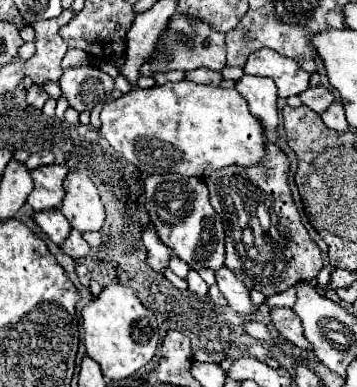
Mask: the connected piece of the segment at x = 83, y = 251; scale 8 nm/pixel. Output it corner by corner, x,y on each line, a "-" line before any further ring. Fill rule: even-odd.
71,231
71,235
69,235
69,239
61,245
61,249
67,253
67,255
71,255
73,259
81,259
81,257
85,257
89,251
91,251
91,247
89,247
89,243
83,239
83,233
81,231

